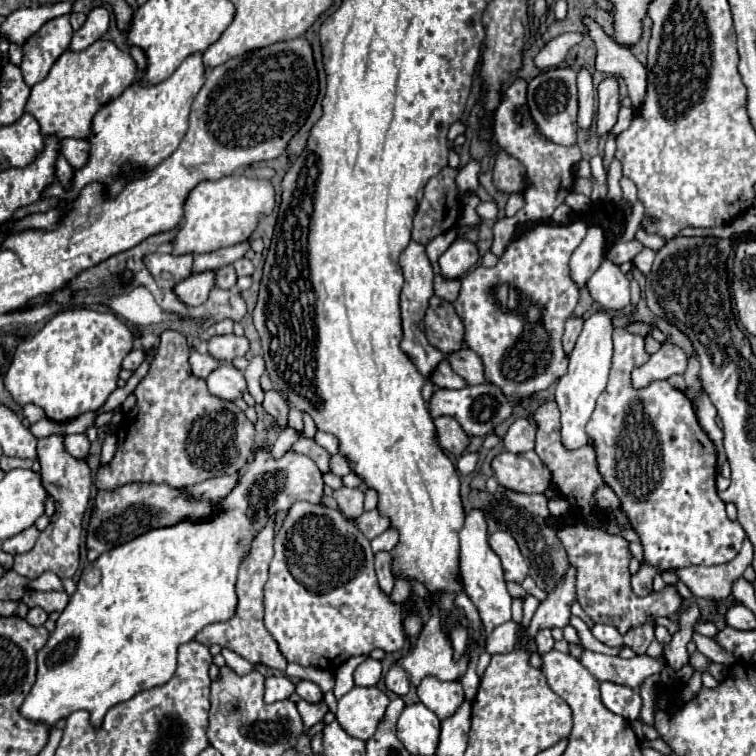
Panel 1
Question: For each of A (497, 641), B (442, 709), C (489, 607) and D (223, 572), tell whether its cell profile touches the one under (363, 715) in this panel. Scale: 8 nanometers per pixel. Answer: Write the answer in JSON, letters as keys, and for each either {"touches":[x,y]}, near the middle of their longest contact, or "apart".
{"A":"apart","B":"apart","C":"apart","D":"apart"}

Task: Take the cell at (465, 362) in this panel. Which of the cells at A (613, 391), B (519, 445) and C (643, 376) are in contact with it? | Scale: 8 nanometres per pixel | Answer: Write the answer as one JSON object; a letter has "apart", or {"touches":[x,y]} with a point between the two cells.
{"A":"apart","B":"apart","C":"apart"}

